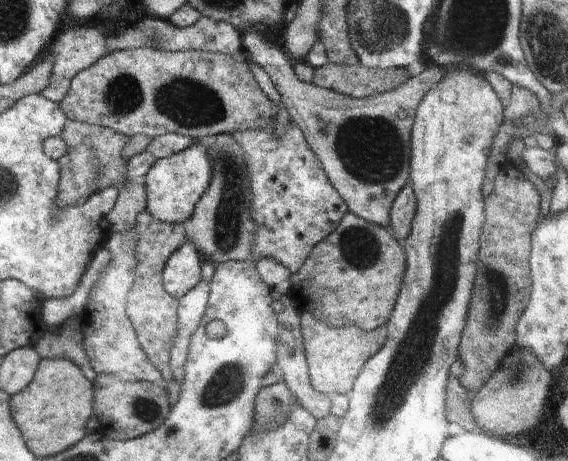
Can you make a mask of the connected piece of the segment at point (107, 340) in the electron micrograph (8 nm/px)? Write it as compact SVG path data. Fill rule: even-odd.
M135 228L125 233L114 233L103 244L110 261L96 277L91 288L88 304L81 313L83 349L91 368L97 375L110 375L121 381L146 381L159 387L165 386L163 376L147 359L138 342L136 331L126 314L127 296L135 281L137 267Z

